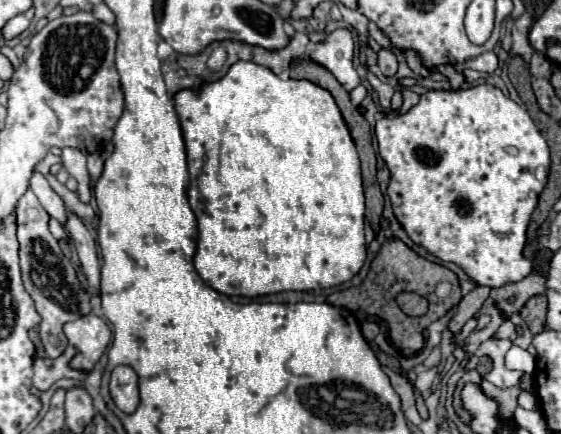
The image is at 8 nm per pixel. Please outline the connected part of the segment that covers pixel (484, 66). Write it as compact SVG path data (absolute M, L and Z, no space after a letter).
M484 52L476 60L470 60L470 62L464 62L464 64L456 64L456 70L464 70L464 68L472 68L472 70L480 70L480 72L492 74L498 68L498 58L496 58L494 52Z

